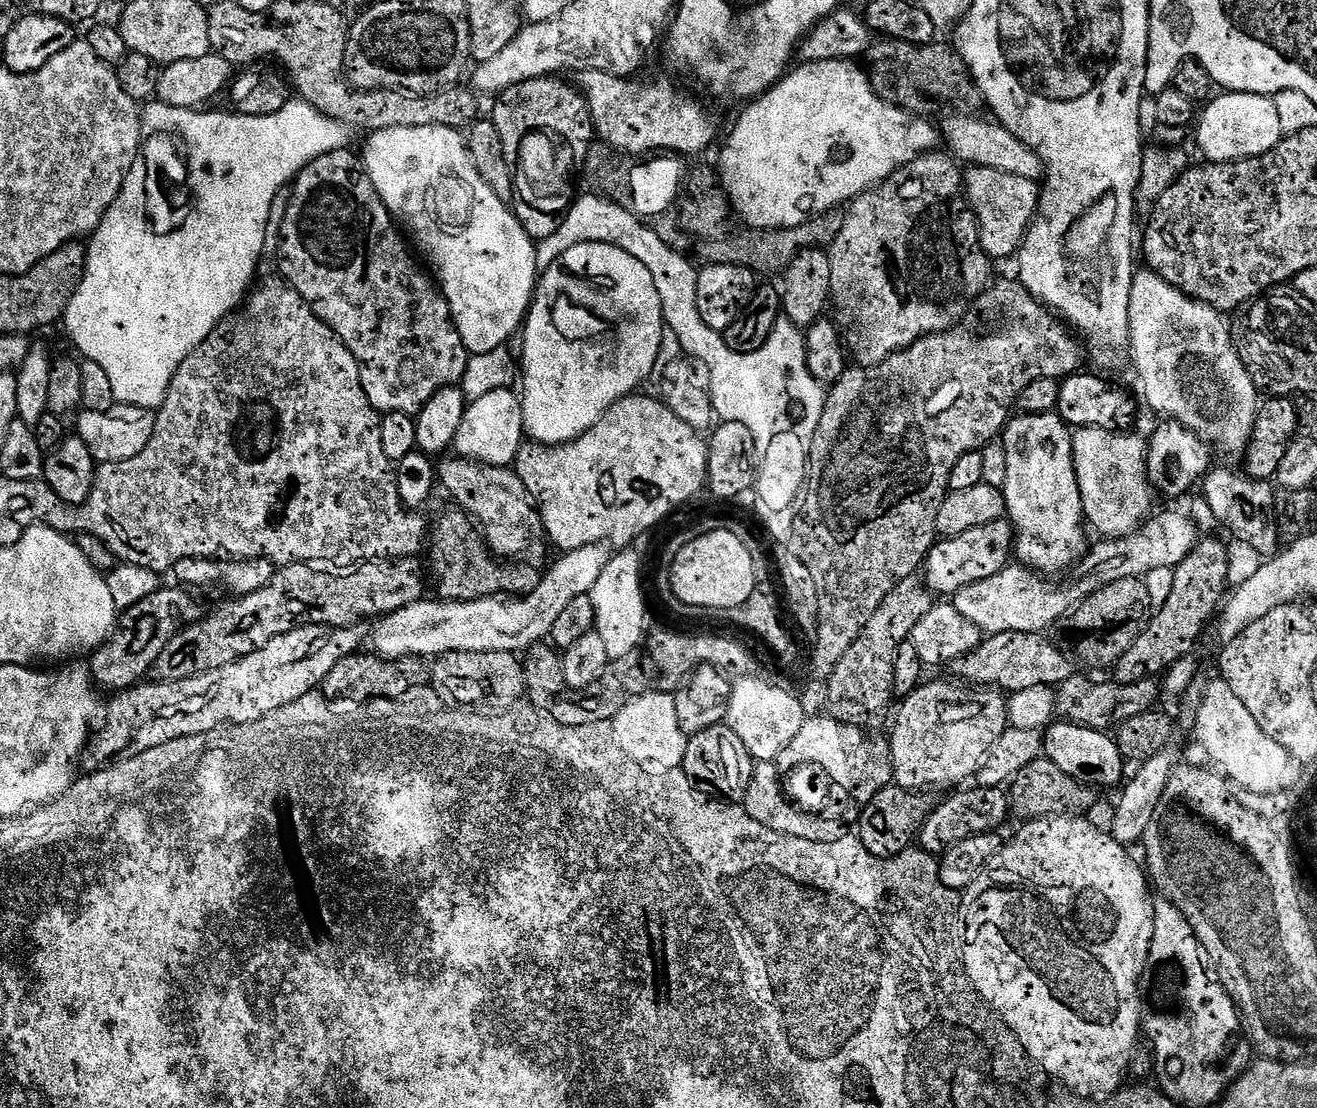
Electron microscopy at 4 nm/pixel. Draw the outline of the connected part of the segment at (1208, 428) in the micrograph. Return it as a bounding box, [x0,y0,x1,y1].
[1128,266,1262,453]

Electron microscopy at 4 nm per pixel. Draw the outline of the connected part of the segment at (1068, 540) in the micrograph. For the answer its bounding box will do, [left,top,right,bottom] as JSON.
[1002,412,1086,577]

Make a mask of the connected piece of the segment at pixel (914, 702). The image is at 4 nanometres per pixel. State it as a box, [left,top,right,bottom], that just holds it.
[890,684,1009,790]

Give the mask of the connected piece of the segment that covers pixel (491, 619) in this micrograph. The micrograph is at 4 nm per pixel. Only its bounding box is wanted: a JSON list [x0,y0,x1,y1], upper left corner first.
[383,544,608,658]

